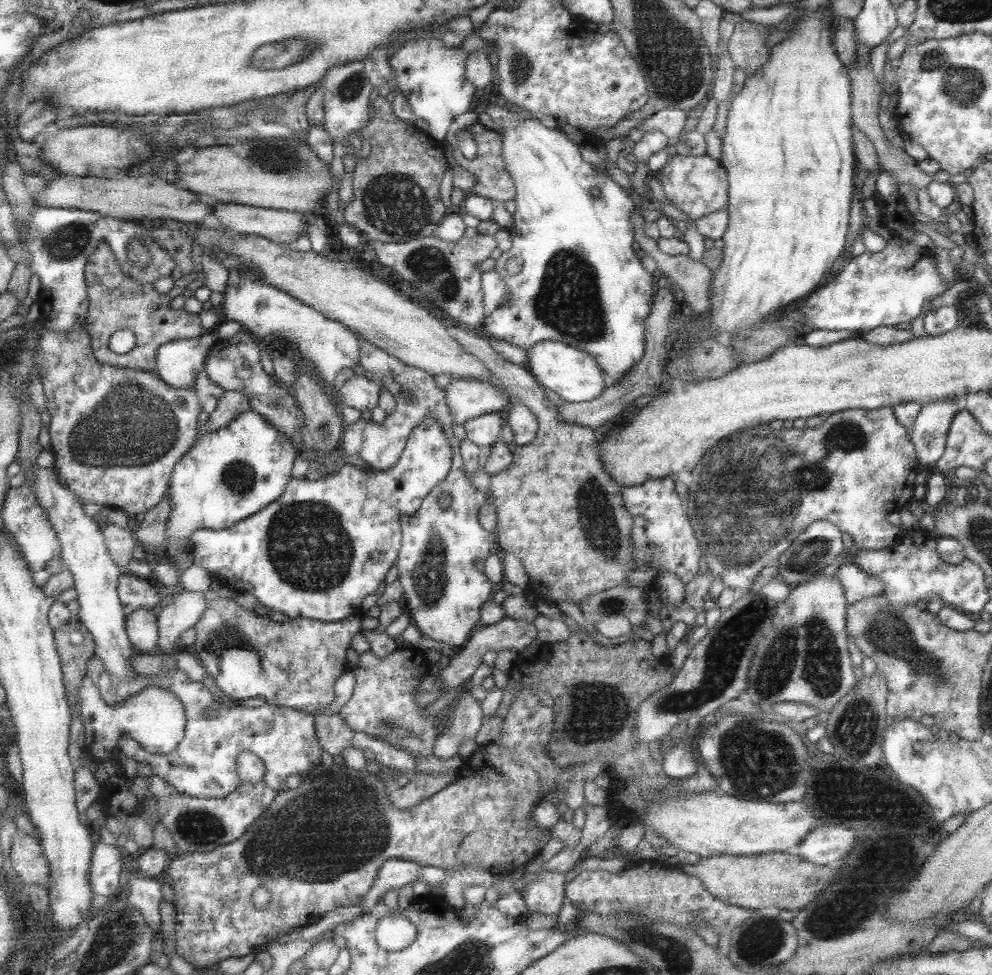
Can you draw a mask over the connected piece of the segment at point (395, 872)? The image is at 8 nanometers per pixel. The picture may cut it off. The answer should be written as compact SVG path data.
M389 859L382 865L377 875L373 888L363 898L364 912L368 913L381 902L383 896L389 890L399 890L405 884L413 882L413 879L421 879L421 868L423 864L405 859Z

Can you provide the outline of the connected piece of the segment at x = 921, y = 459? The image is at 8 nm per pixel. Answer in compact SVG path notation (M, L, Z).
M943 399L922 404L908 431L916 461L924 466L935 462L945 448L949 425L958 411L957 400Z

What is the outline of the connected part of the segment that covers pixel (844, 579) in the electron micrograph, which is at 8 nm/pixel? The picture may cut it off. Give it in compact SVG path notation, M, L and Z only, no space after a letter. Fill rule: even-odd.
M842 563L834 577L841 585L845 604L853 604L863 598L882 594L882 584L878 578L865 574L853 563Z

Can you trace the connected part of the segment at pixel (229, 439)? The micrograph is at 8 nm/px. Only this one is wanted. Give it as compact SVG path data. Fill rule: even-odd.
M245 411L231 424L197 436L197 442L185 456L175 464L169 490L171 512L168 518L165 546L160 551L173 555L180 551L180 544L190 540L198 530L223 530L232 527L235 523L256 515L268 504L275 503L284 495L287 486L293 480L291 472L295 460L299 455L299 446L294 444L291 437L282 433L273 426L261 413Z

